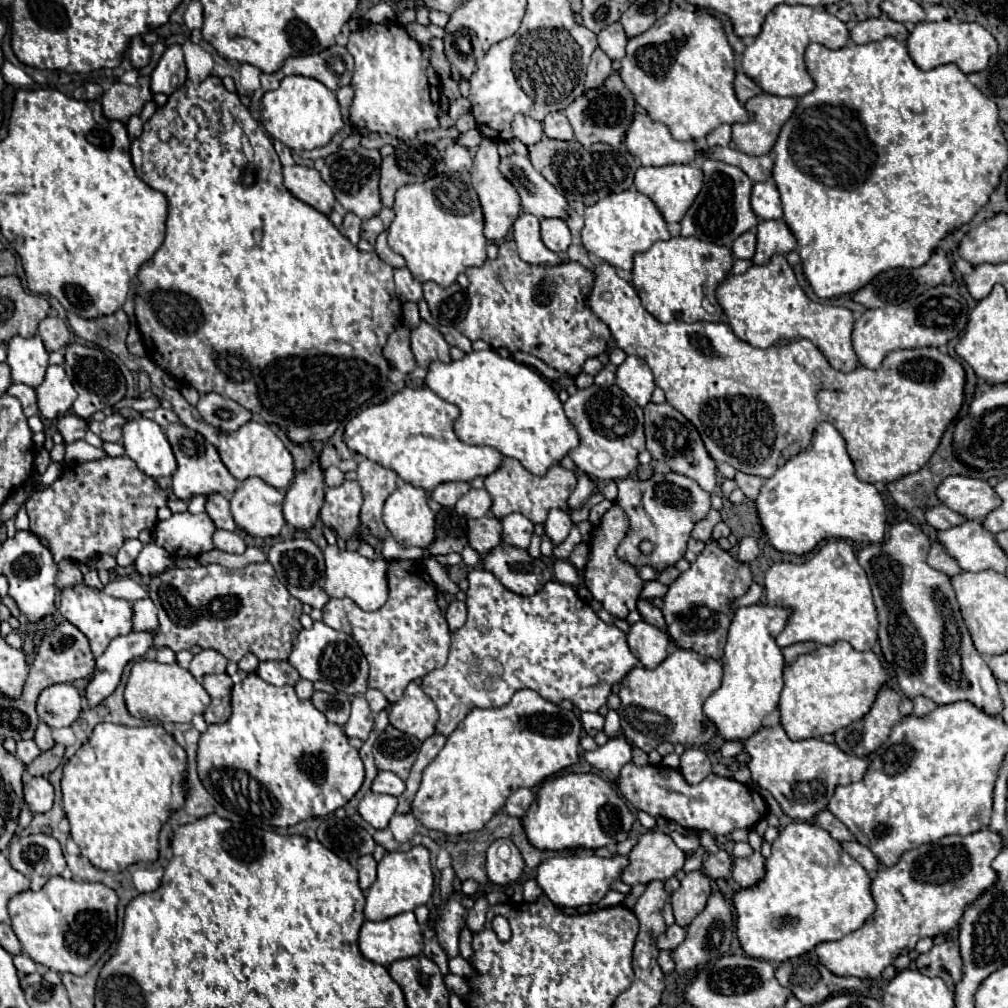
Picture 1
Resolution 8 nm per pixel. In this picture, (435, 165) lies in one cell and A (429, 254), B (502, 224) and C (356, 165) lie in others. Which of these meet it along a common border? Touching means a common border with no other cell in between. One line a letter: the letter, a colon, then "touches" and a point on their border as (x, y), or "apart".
A: touches (414, 182)
B: apart
C: touches (378, 183)

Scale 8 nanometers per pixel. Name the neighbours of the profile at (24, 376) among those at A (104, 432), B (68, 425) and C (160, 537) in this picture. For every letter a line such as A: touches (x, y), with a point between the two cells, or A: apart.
A: apart
B: apart
C: apart

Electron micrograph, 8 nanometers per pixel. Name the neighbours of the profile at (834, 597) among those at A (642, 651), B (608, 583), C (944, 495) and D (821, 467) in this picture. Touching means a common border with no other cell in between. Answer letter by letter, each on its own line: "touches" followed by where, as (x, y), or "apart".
A: apart
B: apart
C: apart
D: touches (842, 538)

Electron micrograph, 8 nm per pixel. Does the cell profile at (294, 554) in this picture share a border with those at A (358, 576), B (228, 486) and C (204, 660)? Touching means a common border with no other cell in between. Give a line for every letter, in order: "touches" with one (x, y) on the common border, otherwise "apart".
A: touches (324, 576)
B: apart
C: apart

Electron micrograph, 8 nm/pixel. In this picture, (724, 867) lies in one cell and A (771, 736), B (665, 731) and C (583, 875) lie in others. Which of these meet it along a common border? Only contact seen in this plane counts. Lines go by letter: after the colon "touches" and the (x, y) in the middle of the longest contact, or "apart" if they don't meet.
A: apart
B: apart
C: apart

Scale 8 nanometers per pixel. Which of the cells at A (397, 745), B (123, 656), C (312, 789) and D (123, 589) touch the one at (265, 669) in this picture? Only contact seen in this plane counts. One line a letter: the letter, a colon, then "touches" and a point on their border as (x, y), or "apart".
A: apart
B: apart
C: touches (272, 683)
D: apart

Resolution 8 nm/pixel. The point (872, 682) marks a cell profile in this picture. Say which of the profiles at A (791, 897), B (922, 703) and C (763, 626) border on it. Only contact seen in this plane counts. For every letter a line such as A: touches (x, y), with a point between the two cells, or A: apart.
A: apart
B: apart
C: touches (782, 686)

